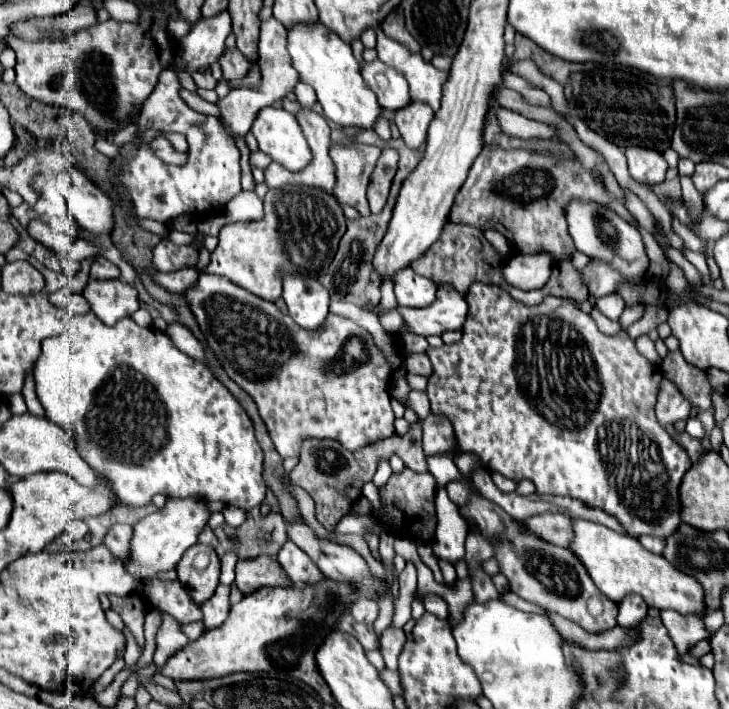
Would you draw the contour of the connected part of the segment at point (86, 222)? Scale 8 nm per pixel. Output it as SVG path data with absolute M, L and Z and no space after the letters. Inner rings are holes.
M66 170L70 188L66 188L66 202L79 227L95 235L108 235L112 230L110 200L98 190L80 170Z

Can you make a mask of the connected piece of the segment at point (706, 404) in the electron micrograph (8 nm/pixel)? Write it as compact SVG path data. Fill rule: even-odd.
M668 352L660 364L664 376L678 386L678 390L692 402L692 408L702 412L712 406L710 394L712 386L706 378L706 372L688 364L680 352Z

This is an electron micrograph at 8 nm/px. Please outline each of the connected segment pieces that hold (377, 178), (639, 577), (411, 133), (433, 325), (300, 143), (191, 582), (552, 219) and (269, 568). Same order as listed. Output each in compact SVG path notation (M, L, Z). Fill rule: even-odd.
M384 148L382 156L378 158L378 164L372 174L370 188L368 188L368 202L370 202L370 210L374 214L380 212L388 200L388 192L390 192L392 180L398 170L398 158L400 156L394 148Z
M574 520L572 526L574 540L570 550L582 560L598 590L610 600L620 602L624 596L636 592L648 606L658 610L674 610L678 614L696 616L702 616L706 612L704 588L700 588L700 582L684 574L682 570L676 570L676 566L672 566L664 556L644 550L636 538L588 520Z
M410 102L406 108L396 112L394 122L408 148L416 150L426 142L426 134L432 118L434 118L434 110L430 106L424 106L424 102Z
M438 286L436 302L426 308L398 306L398 310L404 318L404 328L418 336L442 336L448 330L460 330L468 314L466 300L452 286Z
M262 108L250 132L256 136L260 150L288 170L296 172L312 160L310 148L300 130L300 124L296 122L296 116L292 116L284 108Z
M194 544L192 548L188 548L184 552L182 560L176 566L176 572L178 572L178 580L188 590L190 598L200 606L208 598L212 598L212 594L218 586L220 560L218 560L212 546ZM198 556L208 556L208 564L206 566L196 566Z
M488 150L474 160L466 182L462 184L462 188L456 194L456 202L450 210L448 220L452 224L476 226L480 230L492 228L492 230L502 232L510 240L514 250L522 252L522 254L512 256L510 262L504 266L504 272L502 272L504 280L514 288L534 290L534 288L542 288L546 284L546 280L550 276L550 258L556 262L572 260L574 254L578 252L572 242L572 236L568 234L568 222L564 218L564 204L568 204L572 198L594 200L600 204L610 202L608 192L594 182L592 174L586 168L582 168L578 160L558 160L556 162L548 156L540 156L540 154L526 152L526 150Z
M260 556L252 560L238 560L236 586L242 594L252 594L264 586L290 586L290 580L274 556Z

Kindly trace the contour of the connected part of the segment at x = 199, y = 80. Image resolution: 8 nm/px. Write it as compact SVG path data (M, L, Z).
M200 70L196 74L192 74L194 82L198 84L198 88L216 88L216 78L210 74L210 70Z

